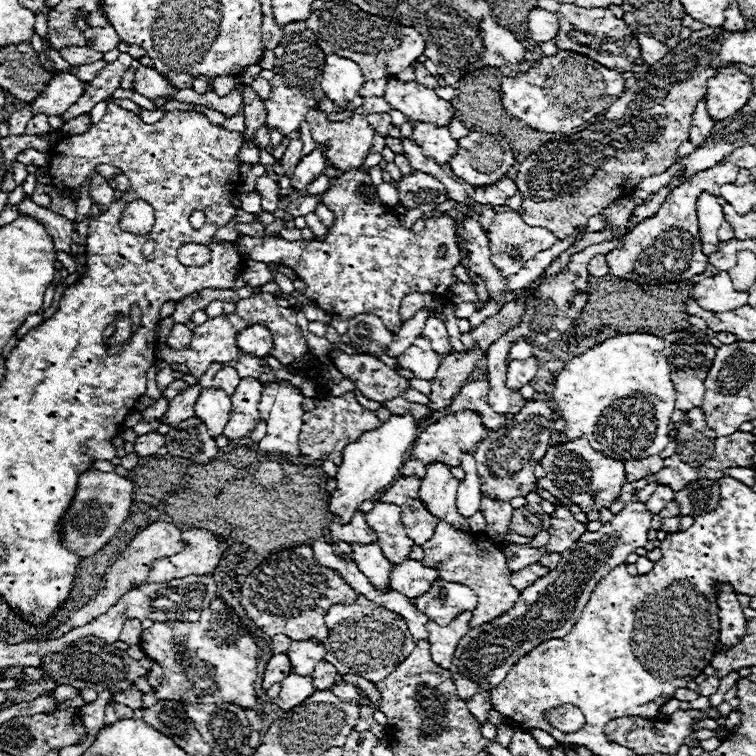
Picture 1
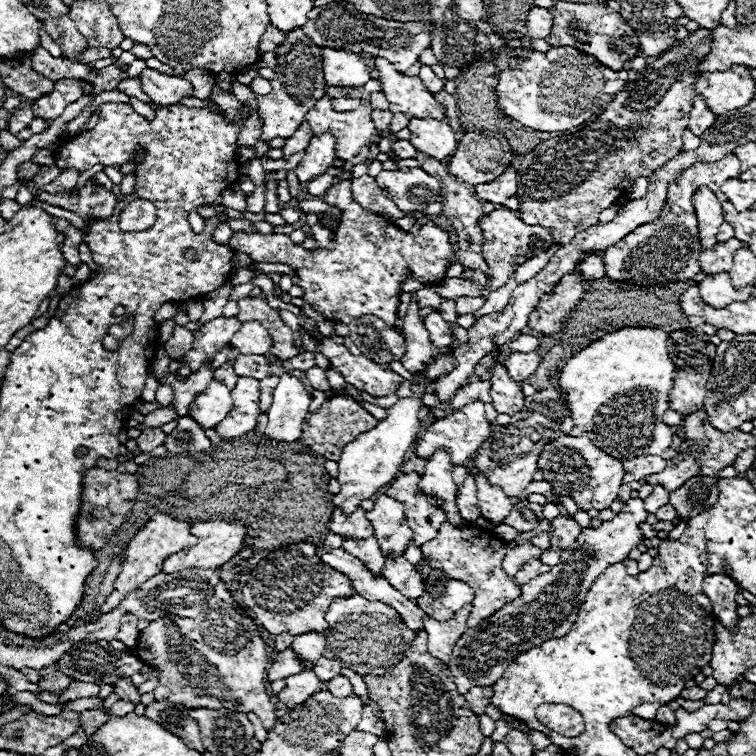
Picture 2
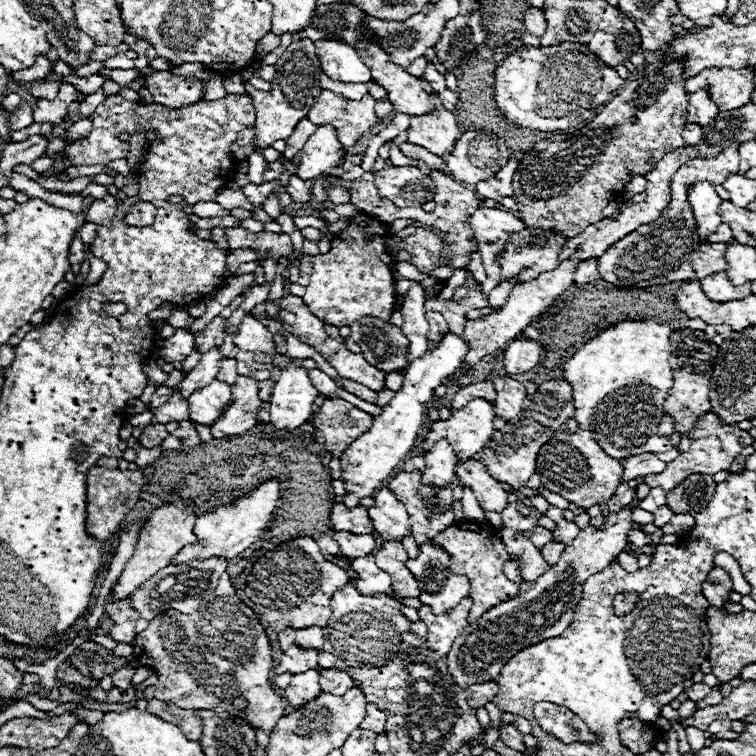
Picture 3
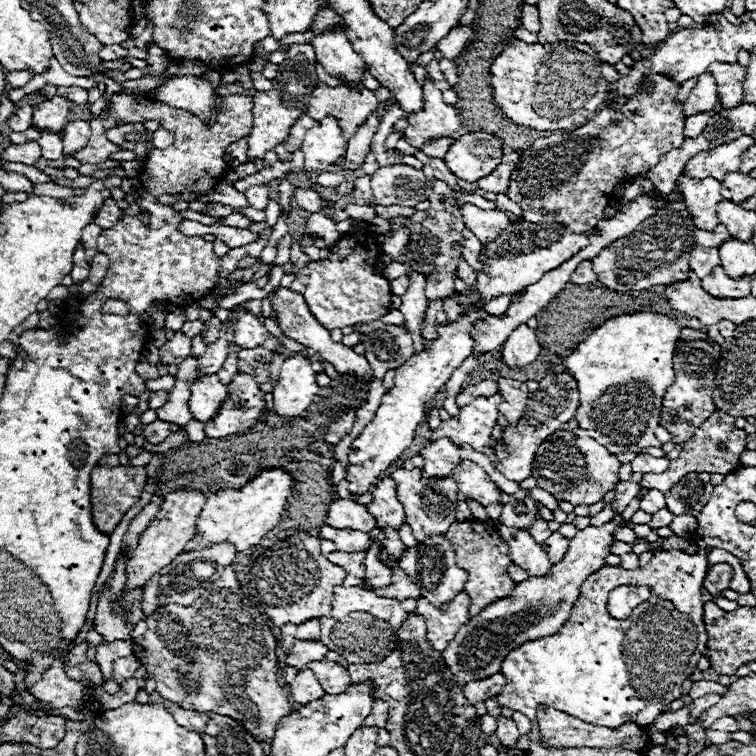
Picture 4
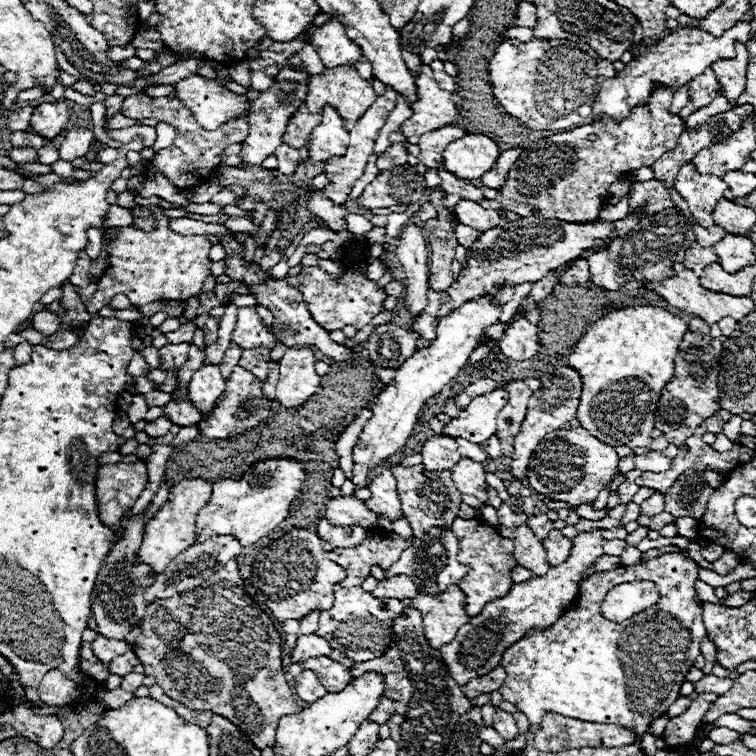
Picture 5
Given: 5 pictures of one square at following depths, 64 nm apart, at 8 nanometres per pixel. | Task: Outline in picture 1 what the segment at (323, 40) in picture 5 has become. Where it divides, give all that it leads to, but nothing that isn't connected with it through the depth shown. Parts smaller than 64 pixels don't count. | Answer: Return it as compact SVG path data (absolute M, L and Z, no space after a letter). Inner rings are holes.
M326 56L324 64L324 76L322 76L322 90L326 98L330 98L336 106L346 108L350 100L358 96L358 90L364 84L364 76L360 72L360 66L348 58L340 56Z

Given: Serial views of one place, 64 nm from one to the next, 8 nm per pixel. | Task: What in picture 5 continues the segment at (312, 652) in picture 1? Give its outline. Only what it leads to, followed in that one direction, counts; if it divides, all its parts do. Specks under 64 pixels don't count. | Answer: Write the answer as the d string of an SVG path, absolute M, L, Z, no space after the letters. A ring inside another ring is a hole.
M310 612L310 616L304 616L304 620L300 622L298 636L302 636L302 634L316 634L316 630L318 630L318 616L320 616L320 612Z

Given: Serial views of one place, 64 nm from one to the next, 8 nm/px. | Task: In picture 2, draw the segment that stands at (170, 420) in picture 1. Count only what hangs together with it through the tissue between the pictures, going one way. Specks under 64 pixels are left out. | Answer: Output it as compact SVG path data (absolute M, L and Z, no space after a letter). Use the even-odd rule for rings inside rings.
M204 364L204 368L200 368L198 374L190 374L188 380L177 380L173 374L164 378L156 378L161 384L170 384L174 386L174 400L172 400L172 408L178 414L178 418L190 416L190 404L196 400L196 396L210 384L212 380L212 372L210 366Z

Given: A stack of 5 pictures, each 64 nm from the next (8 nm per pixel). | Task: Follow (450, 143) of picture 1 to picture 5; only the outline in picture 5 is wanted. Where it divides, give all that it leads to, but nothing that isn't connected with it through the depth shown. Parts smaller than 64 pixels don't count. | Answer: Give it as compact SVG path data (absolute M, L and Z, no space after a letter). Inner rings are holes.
M424 66L416 82L418 82L418 102L412 106L412 116L400 126L402 134L410 144L418 144L420 136L436 128L454 126L460 118L456 104L452 102L452 96L446 90L440 90L436 80L432 78L430 66Z

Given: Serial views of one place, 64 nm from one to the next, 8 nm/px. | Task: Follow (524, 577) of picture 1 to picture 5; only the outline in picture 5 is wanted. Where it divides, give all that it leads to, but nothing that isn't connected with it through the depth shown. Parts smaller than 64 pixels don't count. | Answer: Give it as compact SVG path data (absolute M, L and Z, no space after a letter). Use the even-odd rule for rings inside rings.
M500 526L498 532L500 536L514 542L514 558L520 566L528 568L534 576L544 576L544 572L548 572L550 564L546 560L544 546L528 526L520 526L520 528Z

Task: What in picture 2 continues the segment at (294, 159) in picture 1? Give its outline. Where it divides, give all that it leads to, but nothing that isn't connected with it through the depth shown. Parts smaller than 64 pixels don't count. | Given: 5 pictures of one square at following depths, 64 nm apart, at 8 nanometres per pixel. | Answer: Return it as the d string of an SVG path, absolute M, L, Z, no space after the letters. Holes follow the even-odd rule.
M304 122L304 124L300 124L300 128L294 132L294 136L292 138L288 138L286 140L286 144L284 144L284 158L290 158L290 156L294 156L294 154L298 154L298 152L304 152L304 148L308 146L308 138L312 136L312 132L310 132L310 126Z

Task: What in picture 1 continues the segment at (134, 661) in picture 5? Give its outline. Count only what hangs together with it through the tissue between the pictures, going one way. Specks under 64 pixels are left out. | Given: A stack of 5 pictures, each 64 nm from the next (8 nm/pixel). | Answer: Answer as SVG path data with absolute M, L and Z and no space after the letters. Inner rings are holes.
M132 686L132 688L128 688L128 690L120 692L120 694L116 694L114 698L116 698L116 702L120 702L120 704L132 708L132 710L144 708L144 704L142 704L142 692L136 686Z

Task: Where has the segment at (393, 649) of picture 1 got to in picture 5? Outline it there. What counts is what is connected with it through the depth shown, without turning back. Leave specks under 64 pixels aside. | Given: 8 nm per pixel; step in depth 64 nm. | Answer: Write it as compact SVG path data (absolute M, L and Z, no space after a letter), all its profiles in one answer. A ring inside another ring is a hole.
M360 586L334 588L334 606L320 614L318 636L330 642L334 650L348 650L354 662L366 662L382 656L392 642L392 624L398 614L404 612L404 606L396 598L374 598L370 592L364 592Z

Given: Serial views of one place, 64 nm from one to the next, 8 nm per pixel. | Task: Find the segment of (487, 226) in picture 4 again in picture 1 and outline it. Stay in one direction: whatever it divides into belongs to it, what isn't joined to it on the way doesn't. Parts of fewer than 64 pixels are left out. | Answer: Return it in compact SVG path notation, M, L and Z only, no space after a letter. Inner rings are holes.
M510 210L504 214L498 212L494 216L494 222L488 230L488 240L490 240L490 250L492 250L492 262L500 268L504 276L510 276L510 274L520 272L528 260L534 260L538 252L548 250L554 244L556 236L542 226L528 226L518 212Z

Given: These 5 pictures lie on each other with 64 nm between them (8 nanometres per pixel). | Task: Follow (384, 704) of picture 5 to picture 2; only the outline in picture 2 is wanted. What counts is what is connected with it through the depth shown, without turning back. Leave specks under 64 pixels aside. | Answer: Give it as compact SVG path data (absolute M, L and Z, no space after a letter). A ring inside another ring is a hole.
M369 705L364 706L362 719L356 727L356 730L367 731L378 737L383 737L386 735L384 721L377 717L373 708Z

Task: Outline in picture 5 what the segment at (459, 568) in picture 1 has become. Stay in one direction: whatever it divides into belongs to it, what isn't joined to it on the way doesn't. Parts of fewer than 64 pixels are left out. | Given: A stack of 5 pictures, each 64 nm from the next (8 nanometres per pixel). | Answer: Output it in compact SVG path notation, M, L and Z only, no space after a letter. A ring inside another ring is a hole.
M456 518L452 524L452 532L458 538L458 560L460 564L468 566L468 574L462 580L462 592L466 594L466 612L468 616L476 616L482 612L484 604L488 604L494 598L506 596L512 588L510 570L516 566L516 560L512 556L514 544L508 538L502 538L496 528L484 524L482 520L462 520Z

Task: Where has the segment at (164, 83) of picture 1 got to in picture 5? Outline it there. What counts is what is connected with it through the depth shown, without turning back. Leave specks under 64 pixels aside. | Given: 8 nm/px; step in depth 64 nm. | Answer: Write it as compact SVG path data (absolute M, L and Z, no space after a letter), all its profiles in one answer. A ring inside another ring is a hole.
M196 74L178 80L174 84L172 96L186 104L206 130L214 130L228 118L236 118L250 108L250 100L246 96L232 94L216 80L208 80Z

